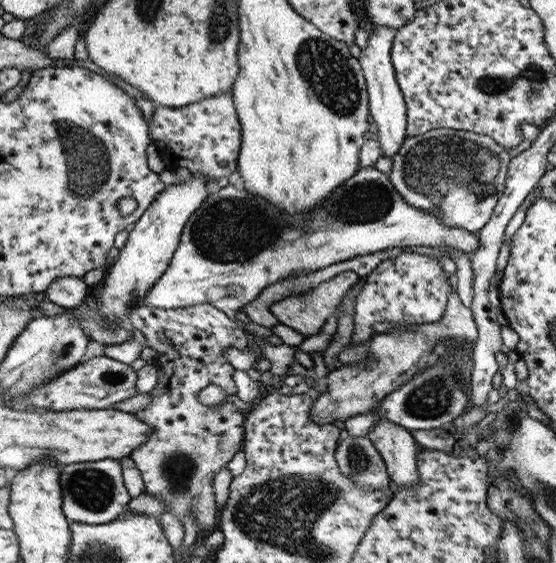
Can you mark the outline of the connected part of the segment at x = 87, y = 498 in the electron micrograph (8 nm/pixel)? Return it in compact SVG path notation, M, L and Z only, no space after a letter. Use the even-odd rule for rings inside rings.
M104 459L63 465L59 474L61 488L61 511L74 522L106 524L126 512L131 499L123 485L121 466L118 460Z

